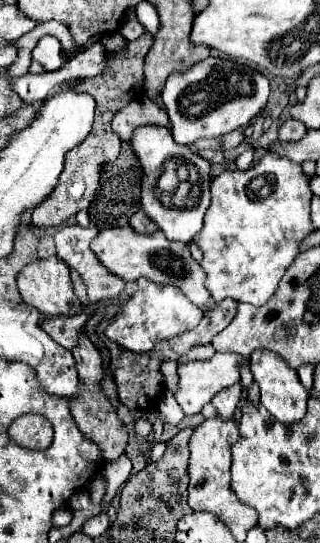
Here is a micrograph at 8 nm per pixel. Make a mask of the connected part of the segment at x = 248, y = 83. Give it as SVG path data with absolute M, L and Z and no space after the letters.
M209 57L209 59L193 65L191 69L187 69L185 73L171 73L161 91L161 99L163 99L165 111L169 115L169 121L171 121L173 139L181 145L191 145L197 139L221 137L221 135L235 131L237 127L245 127L265 107L265 103L269 99L269 79L253 67L243 67L241 71L237 71L237 67L229 69L223 63L223 59Z

